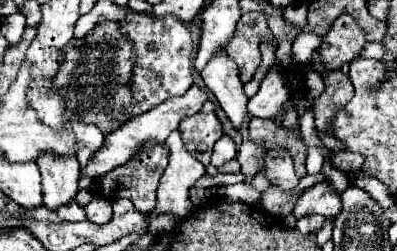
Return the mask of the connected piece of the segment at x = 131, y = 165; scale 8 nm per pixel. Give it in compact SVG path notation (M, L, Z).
M165 145L145 147L145 151L141 151L141 155L137 155L137 159L129 159L129 163L125 163L123 167L117 167L111 173L93 179L91 191L107 201L115 201L121 197L129 199L139 213L151 213L153 207L157 205L157 185L167 167L167 155L169 155L169 151L165 151Z

